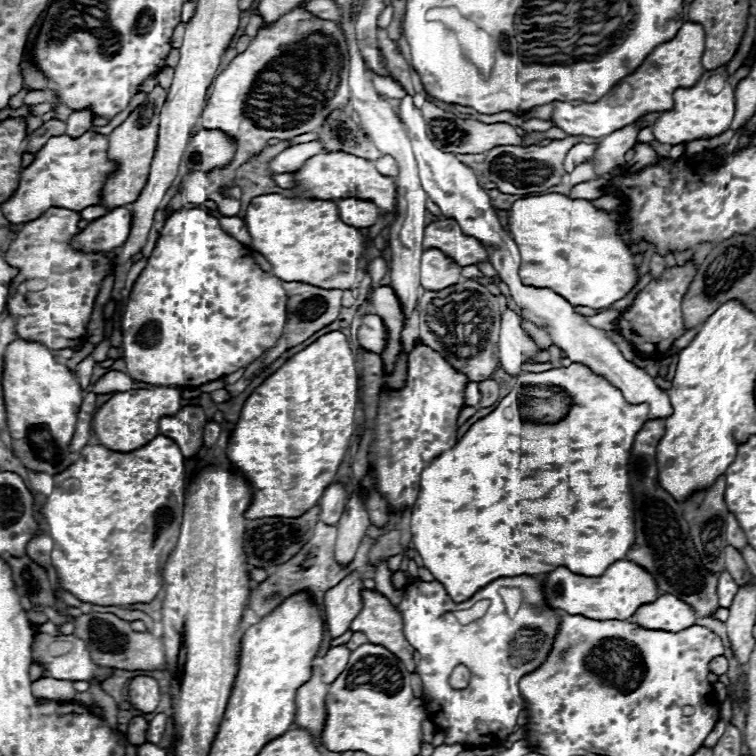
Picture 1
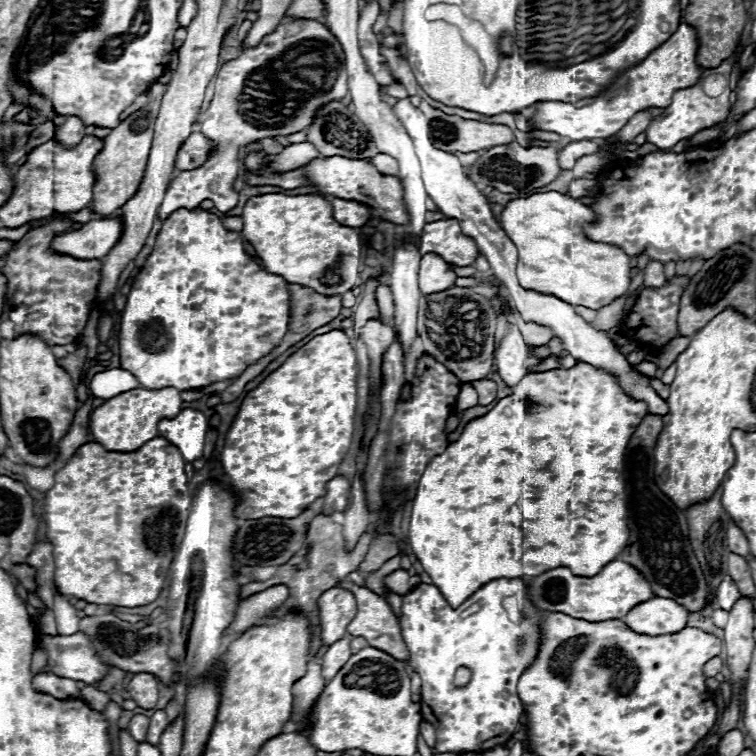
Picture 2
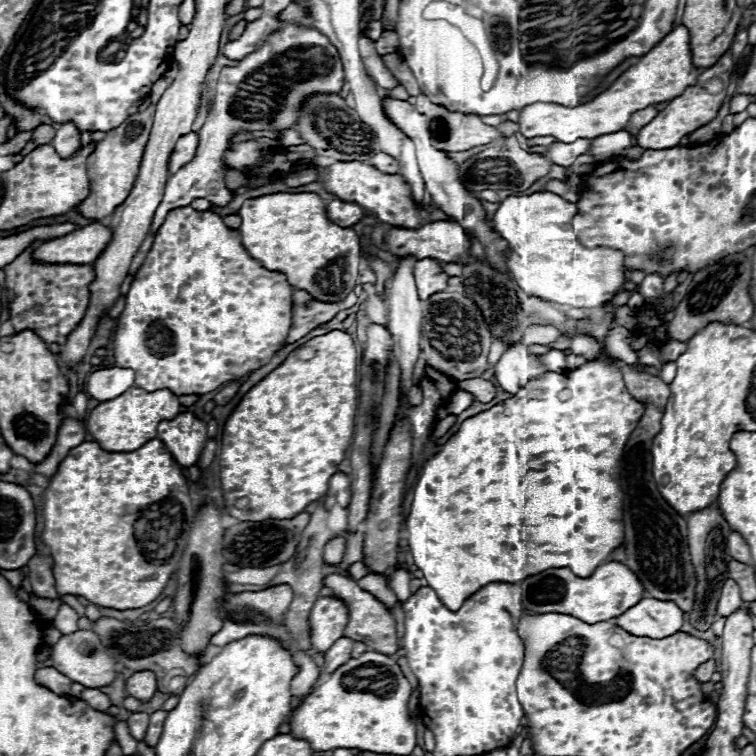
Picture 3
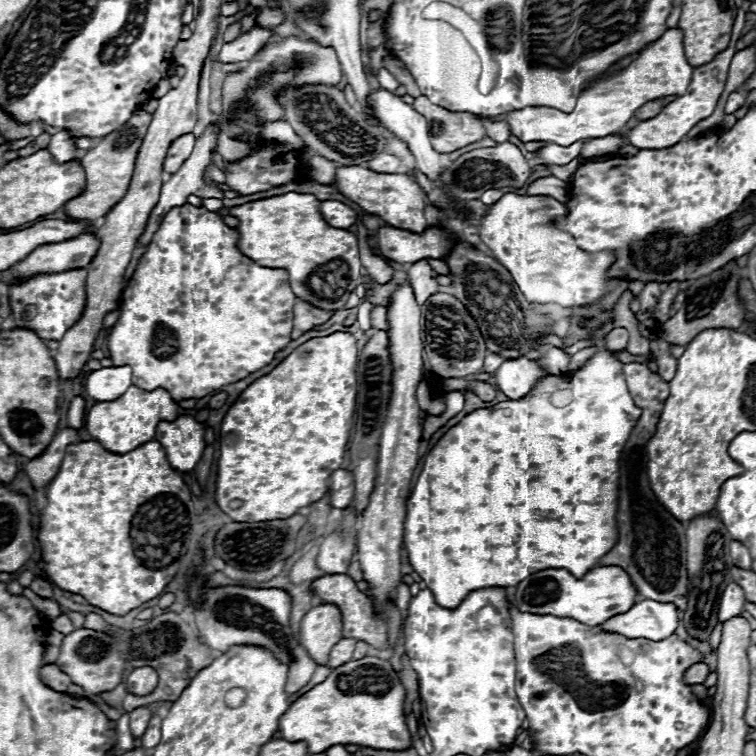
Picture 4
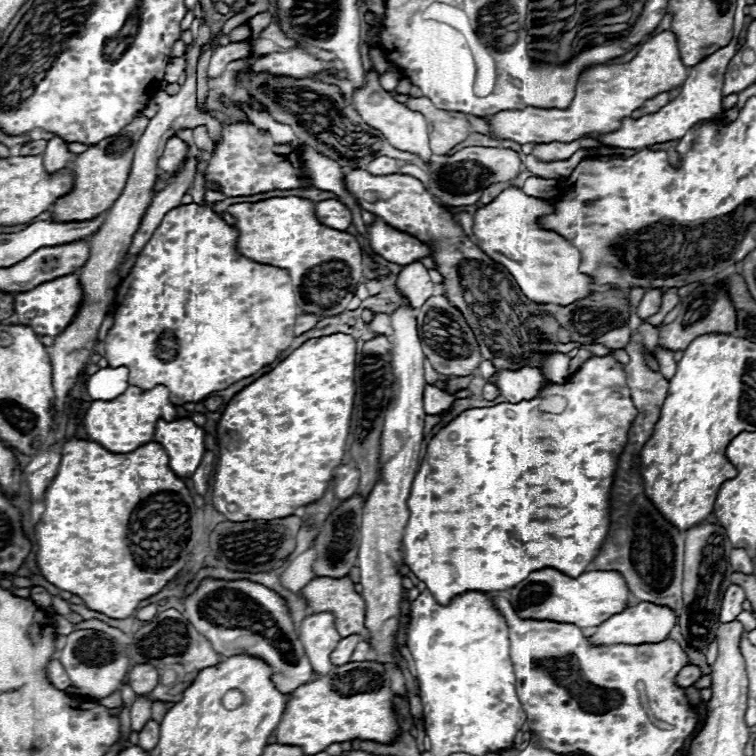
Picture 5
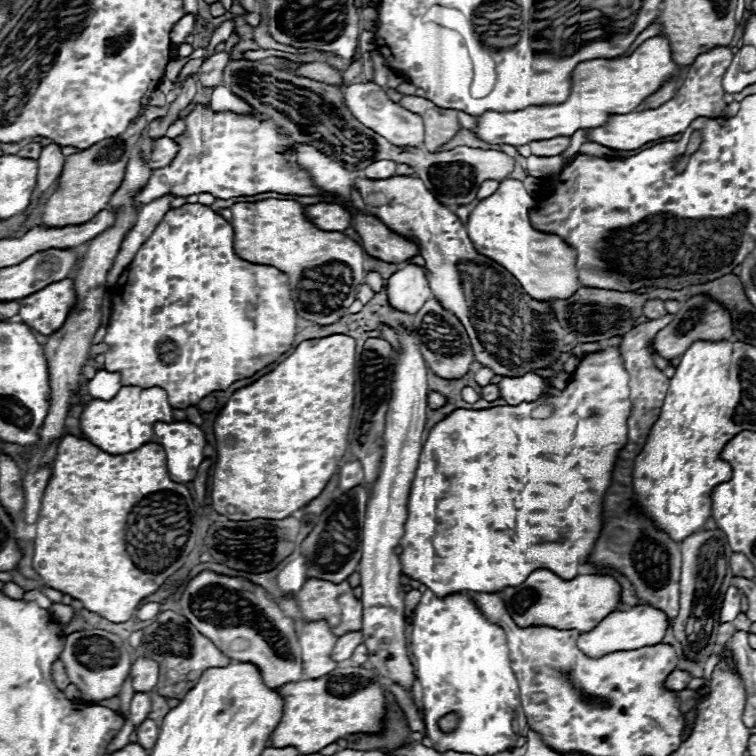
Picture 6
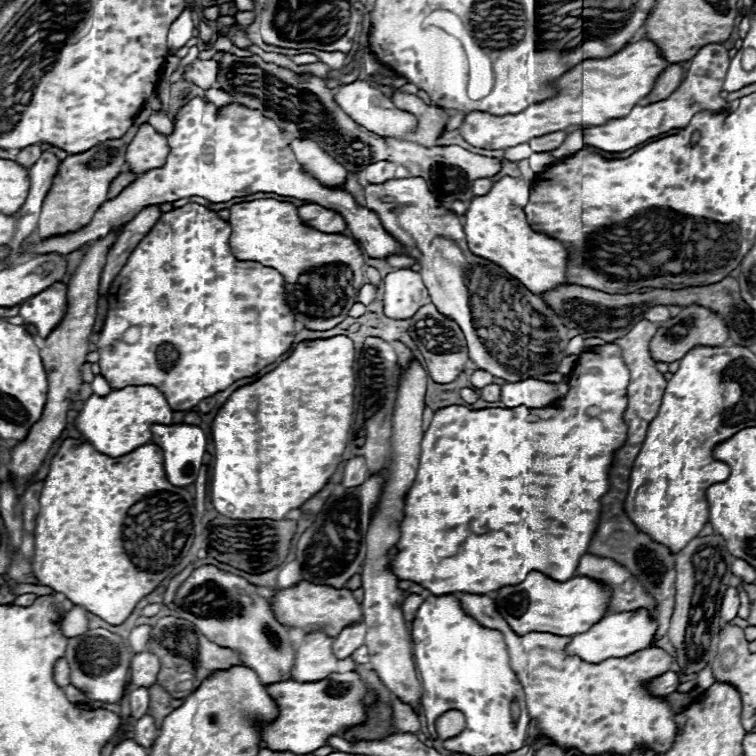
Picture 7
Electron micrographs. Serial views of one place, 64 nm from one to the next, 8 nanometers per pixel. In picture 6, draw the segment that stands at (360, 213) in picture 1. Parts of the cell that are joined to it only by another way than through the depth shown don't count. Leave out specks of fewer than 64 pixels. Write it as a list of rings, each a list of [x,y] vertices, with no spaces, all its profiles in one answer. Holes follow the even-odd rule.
[[[318,202],[306,208],[306,216],[322,230],[328,232],[344,232],[350,224],[350,212],[342,208],[340,204],[330,204],[330,202]]]

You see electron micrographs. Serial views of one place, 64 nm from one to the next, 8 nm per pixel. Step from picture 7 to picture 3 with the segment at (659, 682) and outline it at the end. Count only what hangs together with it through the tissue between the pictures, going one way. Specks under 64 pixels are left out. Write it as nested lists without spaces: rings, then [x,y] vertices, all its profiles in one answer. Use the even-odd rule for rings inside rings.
[[[708,660],[708,662],[700,664],[700,668],[696,670],[696,678],[698,678],[700,682],[708,682],[714,672],[716,672],[716,660]]]

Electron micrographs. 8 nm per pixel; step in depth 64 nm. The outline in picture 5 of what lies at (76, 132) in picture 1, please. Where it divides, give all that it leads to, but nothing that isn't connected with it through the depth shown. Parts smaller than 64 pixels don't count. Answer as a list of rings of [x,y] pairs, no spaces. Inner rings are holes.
[[[60,136],[48,140],[48,146],[44,150],[44,168],[48,168],[48,172],[66,168],[72,162],[72,158],[74,154],[68,150],[68,142],[64,142]]]

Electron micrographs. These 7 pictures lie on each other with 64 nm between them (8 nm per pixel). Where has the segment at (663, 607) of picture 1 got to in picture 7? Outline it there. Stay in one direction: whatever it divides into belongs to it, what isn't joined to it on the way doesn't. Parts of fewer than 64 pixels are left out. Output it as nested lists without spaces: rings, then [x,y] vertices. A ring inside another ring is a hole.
[[[638,608],[632,612],[618,612],[618,614],[606,614],[602,620],[598,620],[588,632],[576,634],[572,642],[568,644],[568,652],[580,656],[588,662],[600,662],[612,656],[628,656],[632,652],[638,652],[640,648],[648,648],[654,644],[654,636],[658,630],[656,618],[650,616],[648,610]]]

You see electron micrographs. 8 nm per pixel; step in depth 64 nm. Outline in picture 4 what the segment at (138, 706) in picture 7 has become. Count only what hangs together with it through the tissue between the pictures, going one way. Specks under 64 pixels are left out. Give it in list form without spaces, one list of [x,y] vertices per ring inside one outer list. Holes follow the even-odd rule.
[[[146,706],[136,708],[136,710],[130,712],[130,730],[132,730],[134,738],[140,738],[146,732],[150,718],[152,718],[152,712]]]

